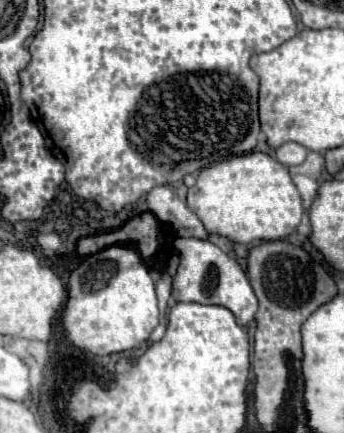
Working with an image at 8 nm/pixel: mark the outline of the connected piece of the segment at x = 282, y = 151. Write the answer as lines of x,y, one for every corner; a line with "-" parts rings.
284,143
276,149
276,159
286,167
292,167
292,165
300,165
306,159
306,153
308,151
298,143

